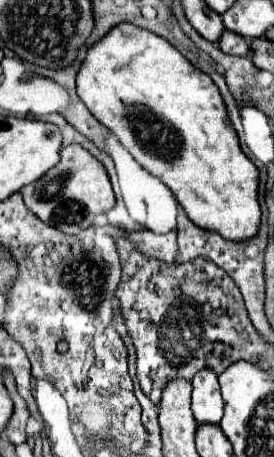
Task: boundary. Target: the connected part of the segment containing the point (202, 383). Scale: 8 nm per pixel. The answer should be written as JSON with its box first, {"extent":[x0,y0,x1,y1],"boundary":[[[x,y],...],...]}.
{"extent":[192,367,224,423],"boundary":[[[204,367],[192,379],[192,413],[198,423],[220,423],[224,415],[224,403],[218,391],[218,375]]]}

